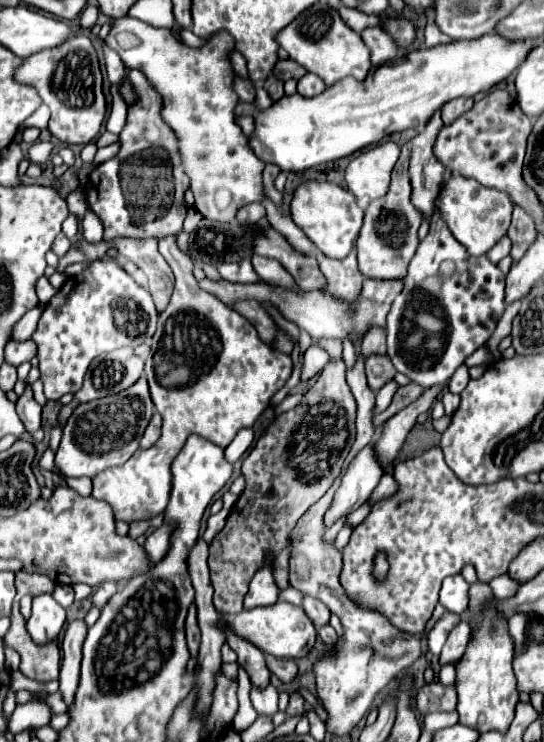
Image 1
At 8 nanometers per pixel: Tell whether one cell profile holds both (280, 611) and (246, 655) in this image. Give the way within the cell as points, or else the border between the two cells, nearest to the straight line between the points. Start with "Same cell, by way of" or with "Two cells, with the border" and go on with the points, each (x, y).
Two cells, with the border (226, 632), (243, 637), (243, 640), (250, 642), (266, 655)

